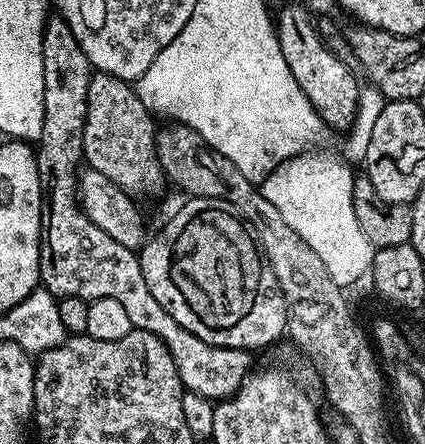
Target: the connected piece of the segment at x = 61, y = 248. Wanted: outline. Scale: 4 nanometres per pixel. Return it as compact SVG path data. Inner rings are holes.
M47 16L46 26L42 32L42 54L44 55L44 131L40 142L40 148L42 148L42 153L40 149L40 165L44 189L48 194L48 212L44 217L45 229L38 264L41 288L49 289L59 299L79 297L89 302L105 297L116 299L116 303L121 303L124 311L128 311L128 319L133 328L156 335L168 347L168 351L174 354L174 362L185 392L206 397L213 403L231 396L242 386L242 382L251 372L251 354L245 349L209 345L204 343L204 339L196 339L192 331L180 327L180 323L176 323L176 319L172 319L172 315L168 315L168 311L164 311L164 307L156 303L152 291L148 291L148 283L144 283L144 271L139 254L116 243L108 232L102 231L82 211L82 206L76 200L76 178L79 176L80 166L84 161L82 144L84 143L84 123L86 122L86 104L90 94L92 66L90 60L84 55L80 43L76 43L76 35L72 35L72 27L68 27L63 17Z

